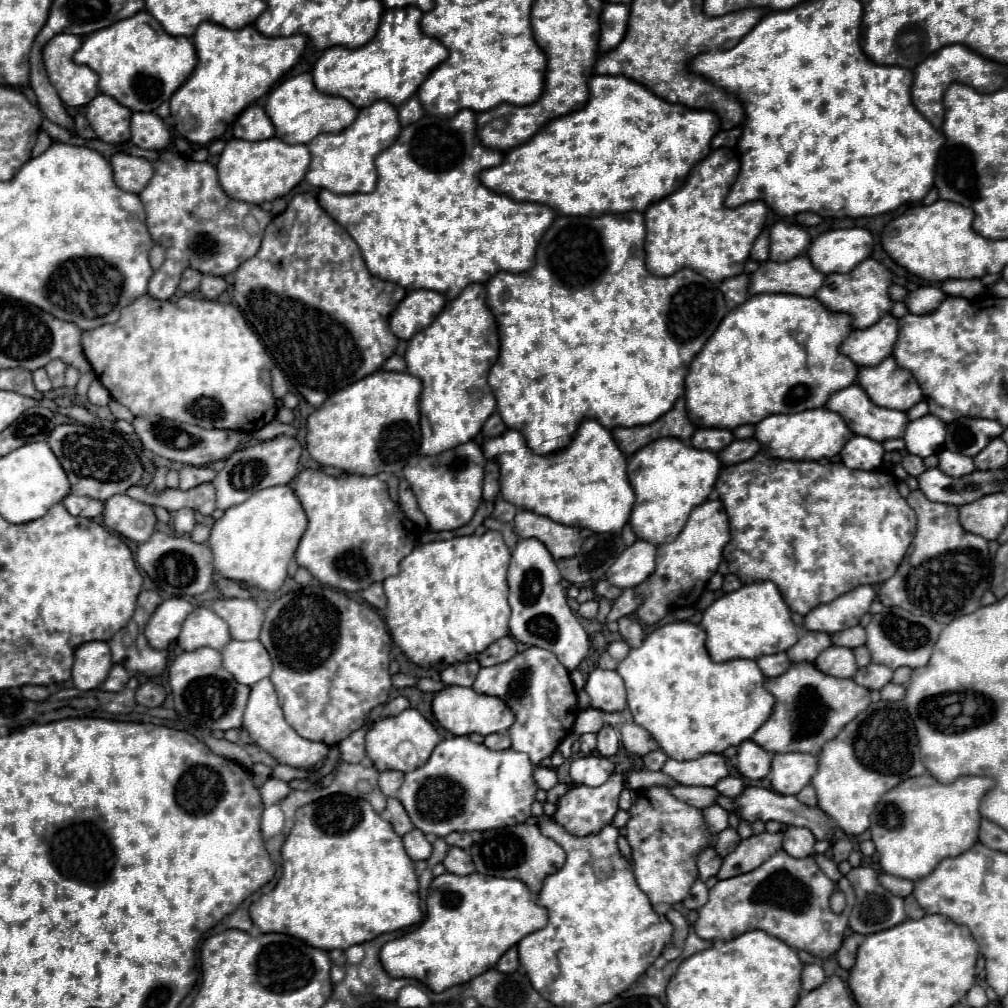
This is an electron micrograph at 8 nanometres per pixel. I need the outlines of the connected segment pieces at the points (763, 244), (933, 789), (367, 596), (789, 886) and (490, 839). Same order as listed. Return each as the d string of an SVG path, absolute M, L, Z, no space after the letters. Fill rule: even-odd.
M764 229L758 239L754 241L754 247L752 247L752 259L756 261L766 261L768 259L768 245L770 245L770 239L768 239L768 229Z
M930 773L896 785L870 815L870 833L880 853L882 871L916 881L930 875L942 859L968 851L978 841L980 801L992 787L994 781L990 777L960 777L944 785Z
M374 583L368 589L364 589L362 599L376 609L384 609L386 607L386 595L384 595L384 589L382 589L382 583Z
M780 849L758 869L718 881L710 889L708 903L698 911L694 931L698 937L708 941L730 941L750 929L762 929L772 937L782 937L782 941L786 941L794 949L804 949L816 957L830 957L842 945L854 903L856 895L846 877L842 877L838 885L834 885L820 871L812 855L796 859ZM836 887L844 891L848 901L846 909L840 915L832 913L830 909L830 895Z
M522 823L522 825L484 831L482 839L472 845L470 855L474 857L474 865L478 873L492 875L492 877L520 879L530 887L534 895L540 893L544 877L556 873L566 861L564 849L554 839L542 835L538 823Z

